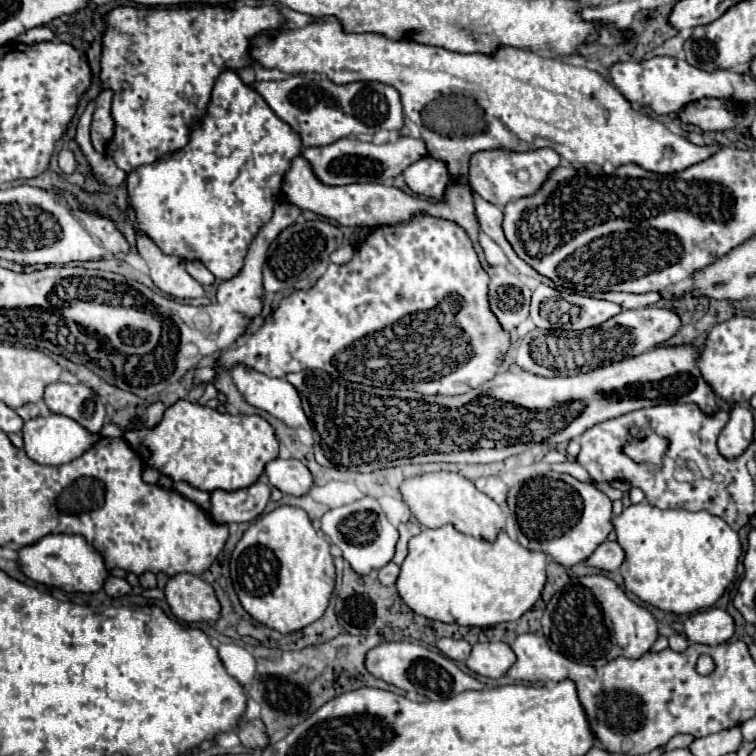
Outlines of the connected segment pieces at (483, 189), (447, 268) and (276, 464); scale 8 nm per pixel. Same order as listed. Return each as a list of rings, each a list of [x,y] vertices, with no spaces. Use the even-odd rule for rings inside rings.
[[[539,148],[533,152],[509,152],[509,150],[485,150],[477,152],[471,158],[469,166],[469,184],[471,188],[487,202],[505,206],[511,200],[533,196],[545,182],[551,170],[559,166],[561,158],[551,148]]]
[[[419,214],[413,216],[409,222],[405,224],[383,224],[383,226],[375,226],[367,232],[365,240],[359,242],[355,246],[355,256],[347,262],[347,264],[329,264],[327,270],[323,272],[323,276],[317,280],[317,284],[309,290],[297,290],[291,296],[283,298],[279,308],[273,312],[273,318],[269,322],[265,322],[255,334],[251,336],[243,336],[235,346],[227,348],[221,352],[221,356],[217,360],[213,360],[207,366],[197,366],[193,370],[193,382],[195,384],[207,384],[213,382],[217,374],[221,374],[223,370],[231,370],[237,364],[243,364],[247,368],[253,368],[265,376],[271,378],[283,378],[289,372],[299,372],[299,370],[325,370],[331,376],[337,378],[345,378],[351,382],[361,382],[367,386],[377,386],[377,388],[395,388],[395,390],[413,390],[419,392],[423,396],[455,396],[455,394],[465,394],[473,388],[479,388],[481,384],[489,382],[499,370],[501,364],[505,360],[505,354],[511,346],[511,338],[509,334],[503,330],[503,326],[499,324],[497,316],[491,312],[489,308],[489,294],[487,294],[487,284],[489,284],[489,276],[487,272],[481,268],[479,260],[477,260],[477,252],[467,236],[467,232],[445,218],[435,218],[435,216],[427,216],[427,214]]]
[[[275,458],[275,460],[267,462],[265,476],[283,494],[303,496],[313,486],[313,476],[311,476],[309,468],[295,458],[287,458],[287,460]]]

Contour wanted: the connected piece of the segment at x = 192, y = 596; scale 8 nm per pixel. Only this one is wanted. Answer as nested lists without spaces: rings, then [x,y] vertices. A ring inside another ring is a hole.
[[[179,574],[165,584],[165,600],[171,612],[185,622],[215,622],[219,618],[219,602],[213,588],[199,576]]]

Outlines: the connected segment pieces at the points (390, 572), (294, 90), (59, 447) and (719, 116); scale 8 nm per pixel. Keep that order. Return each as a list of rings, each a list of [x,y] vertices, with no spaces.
[[[389,562],[385,564],[381,570],[379,570],[379,580],[385,584],[385,586],[393,586],[395,580],[399,576],[399,566],[395,562]]]
[[[297,74],[277,82],[253,82],[251,88],[257,90],[271,110],[301,136],[305,148],[325,146],[345,136],[403,128],[403,106],[399,92],[389,84],[351,82],[339,86],[327,78],[309,80],[303,74]]]
[[[51,414],[49,418],[33,418],[29,422],[23,424],[23,442],[25,442],[25,452],[31,460],[35,460],[37,464],[49,464],[49,466],[57,466],[57,464],[67,464],[75,458],[79,458],[87,448],[91,448],[91,444],[95,444],[101,436],[99,434],[91,434],[87,432],[79,422],[61,416],[61,414]]]
[[[703,98],[687,104],[679,112],[681,122],[685,124],[695,124],[703,132],[725,132],[733,130],[737,124],[743,122],[743,116],[737,116],[735,112],[727,110],[725,100],[715,100],[715,98]]]

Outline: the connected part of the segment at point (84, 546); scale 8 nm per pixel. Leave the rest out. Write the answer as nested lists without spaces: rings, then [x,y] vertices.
[[[43,536],[31,546],[23,546],[17,550],[19,570],[49,588],[59,588],[63,592],[99,592],[107,578],[107,568],[99,552],[95,552],[83,536]]]

